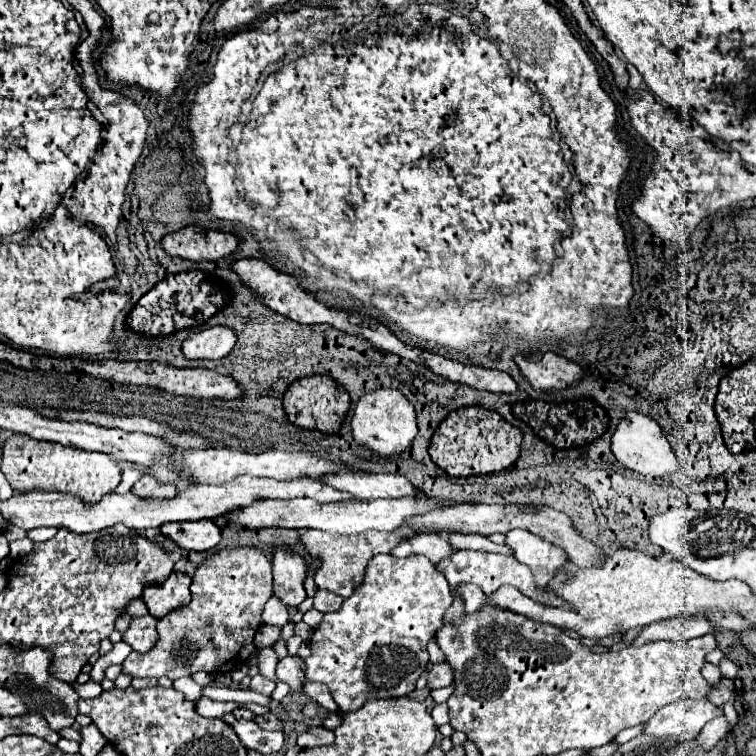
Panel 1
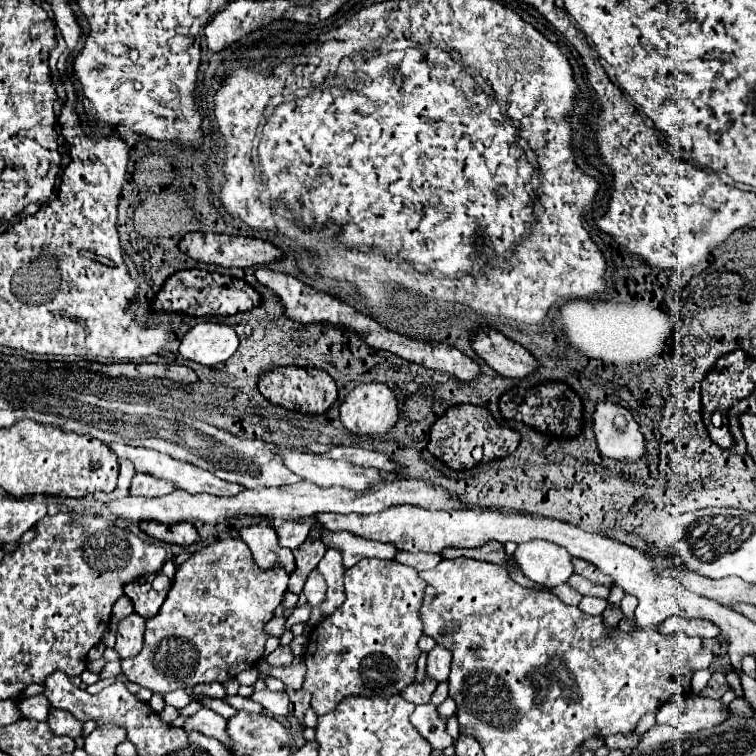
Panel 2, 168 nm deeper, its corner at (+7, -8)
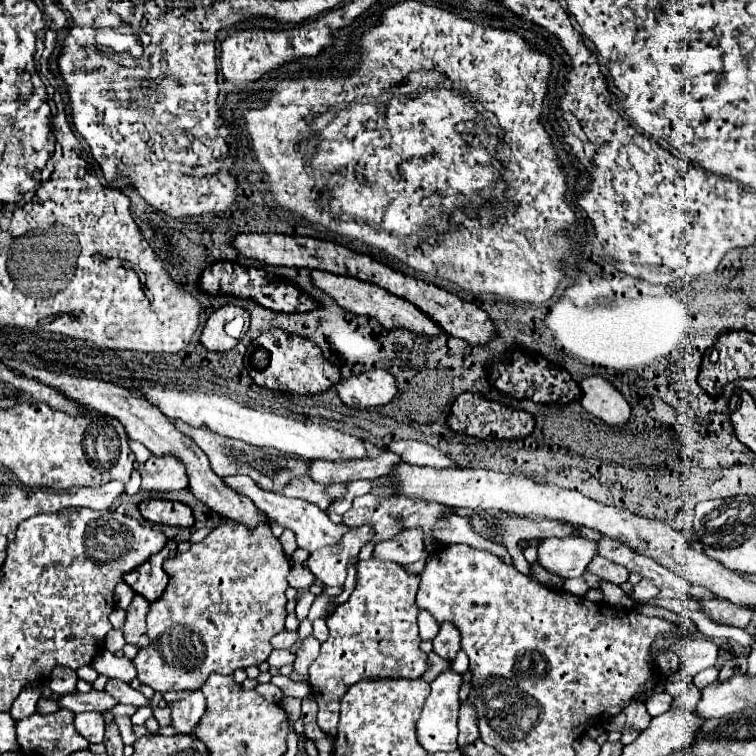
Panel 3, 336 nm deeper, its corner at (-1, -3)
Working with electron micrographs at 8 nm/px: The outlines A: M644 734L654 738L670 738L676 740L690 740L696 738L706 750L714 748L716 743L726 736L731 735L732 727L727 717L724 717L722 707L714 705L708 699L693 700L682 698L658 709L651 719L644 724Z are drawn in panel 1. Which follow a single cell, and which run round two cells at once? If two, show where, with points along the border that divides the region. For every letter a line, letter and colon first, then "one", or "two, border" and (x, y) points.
A: two, border (722, 714), (709, 720), (697, 733), (697, 738)

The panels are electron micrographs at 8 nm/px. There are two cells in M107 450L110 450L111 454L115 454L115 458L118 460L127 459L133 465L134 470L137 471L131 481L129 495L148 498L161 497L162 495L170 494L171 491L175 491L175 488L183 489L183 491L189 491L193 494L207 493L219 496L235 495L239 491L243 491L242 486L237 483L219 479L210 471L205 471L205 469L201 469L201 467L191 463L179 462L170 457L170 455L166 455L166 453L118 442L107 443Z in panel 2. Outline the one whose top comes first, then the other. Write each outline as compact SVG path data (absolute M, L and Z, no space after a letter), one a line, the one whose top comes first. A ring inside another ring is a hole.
M118 442L107 443L107 450L110 450L111 454L115 454L115 458L118 460L127 459L138 473L146 474L151 476L151 478L172 482L175 488L183 489L183 491L189 491L193 494L207 493L219 496L235 495L239 491L243 491L242 486L237 483L230 483L229 481L219 479L219 477L216 477L210 471L205 471L205 469L201 469L201 467L197 467L191 463L179 462L170 457L170 455L166 455L166 453Z
M136 472L131 481L129 495L153 498L170 494L171 491L175 491L175 485L172 482Z

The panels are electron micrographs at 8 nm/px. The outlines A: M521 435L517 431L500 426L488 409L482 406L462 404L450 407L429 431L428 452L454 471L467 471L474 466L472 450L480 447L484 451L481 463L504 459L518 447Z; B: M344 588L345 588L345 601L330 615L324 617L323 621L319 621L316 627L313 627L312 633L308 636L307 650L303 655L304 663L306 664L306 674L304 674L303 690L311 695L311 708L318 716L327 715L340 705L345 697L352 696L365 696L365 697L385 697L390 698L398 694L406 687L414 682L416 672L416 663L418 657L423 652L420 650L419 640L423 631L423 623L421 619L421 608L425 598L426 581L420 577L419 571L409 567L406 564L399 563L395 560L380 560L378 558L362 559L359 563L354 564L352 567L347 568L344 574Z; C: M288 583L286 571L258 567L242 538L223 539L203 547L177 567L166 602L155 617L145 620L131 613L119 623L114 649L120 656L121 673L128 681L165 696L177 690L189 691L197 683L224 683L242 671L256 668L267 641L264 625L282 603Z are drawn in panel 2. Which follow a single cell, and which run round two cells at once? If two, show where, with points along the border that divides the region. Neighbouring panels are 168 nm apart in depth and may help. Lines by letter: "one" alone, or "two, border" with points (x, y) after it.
A: one
B: one
C: two, border (146, 620), (141, 649), (135, 655), (121, 660)

